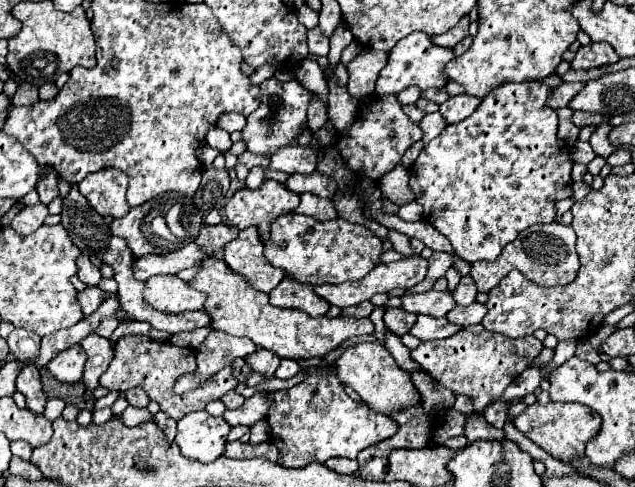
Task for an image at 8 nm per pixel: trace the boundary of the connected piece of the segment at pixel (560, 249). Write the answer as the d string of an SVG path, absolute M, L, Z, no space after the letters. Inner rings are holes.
M548 223L548 225L532 225L528 233L520 233L512 245L504 247L504 253L496 261L476 261L472 263L470 277L474 279L478 291L488 293L492 287L496 287L512 269L522 271L530 281L554 287L554 285L568 285L572 279L576 279L578 273L578 253L576 253L576 233L572 227L562 223Z

